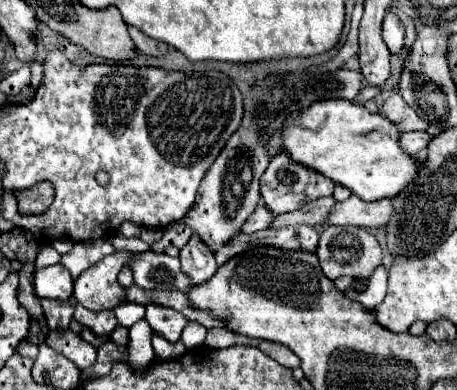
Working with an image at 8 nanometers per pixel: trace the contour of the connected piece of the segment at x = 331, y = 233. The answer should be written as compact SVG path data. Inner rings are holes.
M339 226L339 228L325 228L319 236L317 256L323 268L323 274L329 280L349 276L355 280L369 280L375 268L381 264L381 248L373 234L357 226Z

